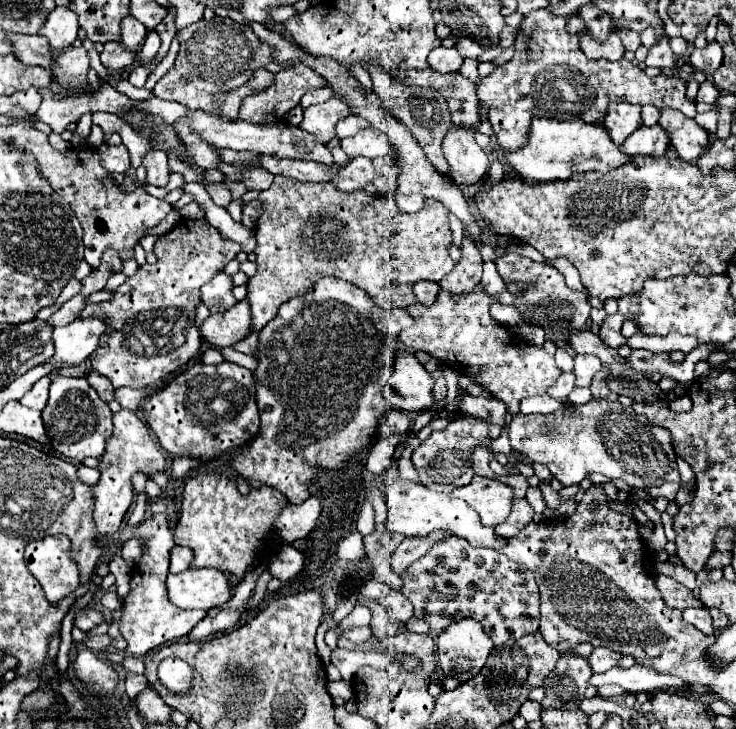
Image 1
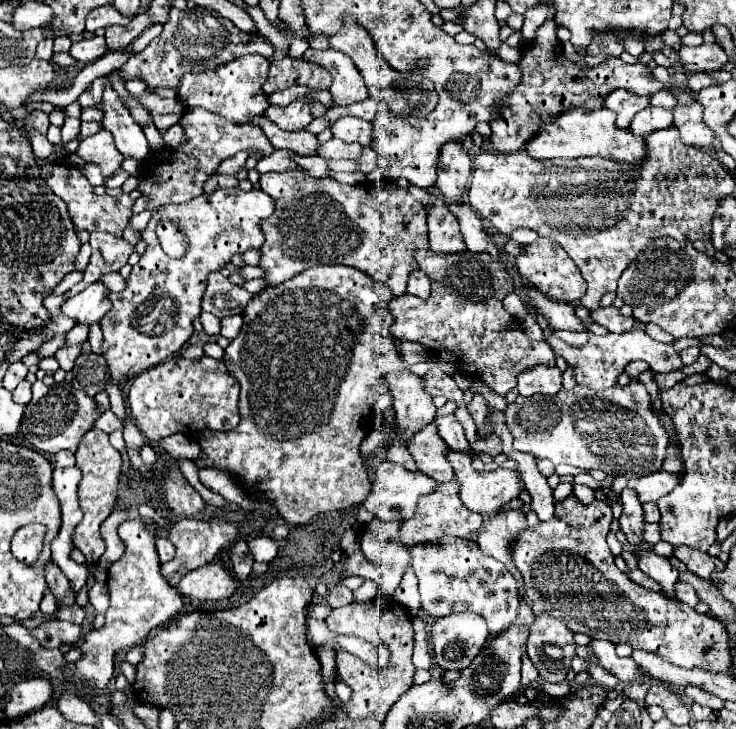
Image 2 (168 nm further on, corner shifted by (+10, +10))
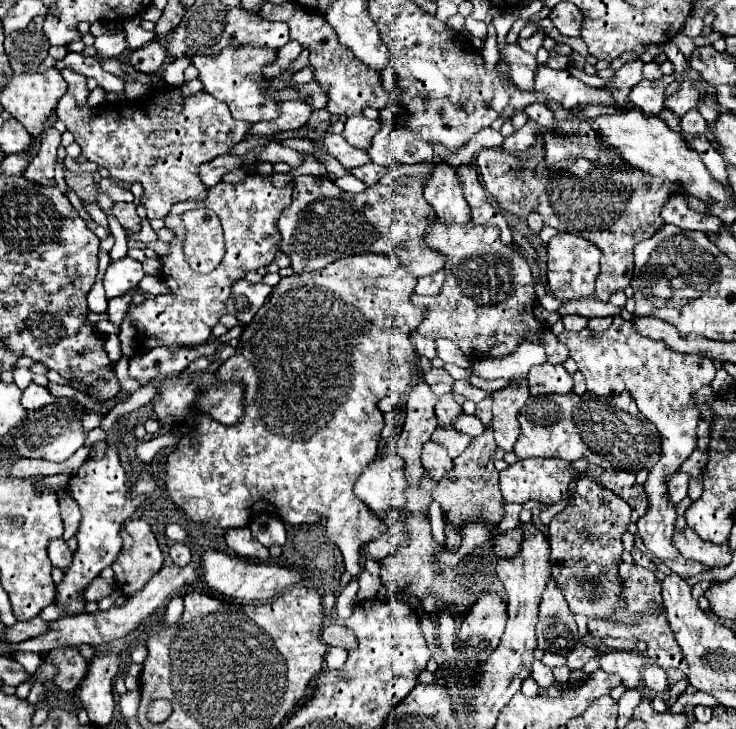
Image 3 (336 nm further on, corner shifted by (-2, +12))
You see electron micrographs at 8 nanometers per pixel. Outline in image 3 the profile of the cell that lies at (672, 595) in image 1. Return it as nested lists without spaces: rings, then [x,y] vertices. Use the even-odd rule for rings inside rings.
[[[618,564],[618,580],[620,580],[620,596],[626,602],[630,612],[644,612],[648,604],[662,604],[660,590],[662,586],[656,582],[654,572],[636,566],[636,564]]]

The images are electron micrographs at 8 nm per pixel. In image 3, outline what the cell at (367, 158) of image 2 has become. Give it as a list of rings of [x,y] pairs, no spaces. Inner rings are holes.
[[[370,162],[370,164],[366,164],[366,166],[358,166],[358,168],[352,168],[352,170],[350,170],[350,174],[352,174],[352,176],[356,176],[358,180],[362,180],[366,186],[374,186],[374,184],[378,184],[378,180],[382,178],[382,172],[386,174],[386,168],[384,168],[384,166],[378,166],[378,164],[374,164],[374,162]]]

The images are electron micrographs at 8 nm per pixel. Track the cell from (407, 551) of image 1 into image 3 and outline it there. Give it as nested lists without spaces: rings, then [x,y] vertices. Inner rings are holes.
[[[486,428],[482,436],[474,438],[470,446],[458,458],[454,458],[454,468],[432,490],[432,498],[440,502],[442,510],[452,510],[452,522],[462,522],[462,528],[470,524],[468,514],[472,514],[476,508],[482,508],[486,520],[490,520],[492,524],[498,524],[502,520],[502,494],[498,488],[498,470],[494,468],[492,460],[496,448],[498,446],[494,440],[494,430]]]

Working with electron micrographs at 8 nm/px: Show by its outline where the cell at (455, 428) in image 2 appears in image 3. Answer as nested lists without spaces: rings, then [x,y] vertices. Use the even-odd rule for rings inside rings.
[[[452,394],[442,396],[442,398],[438,400],[438,404],[436,404],[436,416],[438,416],[438,422],[440,422],[442,426],[446,426],[446,428],[452,428],[454,420],[458,418],[460,412],[462,412],[462,408],[454,402]]]

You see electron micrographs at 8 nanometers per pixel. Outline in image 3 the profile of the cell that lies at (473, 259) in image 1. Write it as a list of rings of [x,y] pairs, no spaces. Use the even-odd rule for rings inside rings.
[[[438,162],[430,180],[424,186],[424,198],[432,204],[436,216],[444,222],[470,222],[468,216],[468,202],[464,200],[462,184],[456,176],[456,168],[448,162]]]

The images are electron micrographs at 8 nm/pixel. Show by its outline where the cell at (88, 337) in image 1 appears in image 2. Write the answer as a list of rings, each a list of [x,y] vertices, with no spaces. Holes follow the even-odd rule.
[[[94,282],[92,286],[86,286],[80,294],[68,298],[62,304],[62,314],[72,318],[76,324],[98,324],[104,314],[110,310],[110,302],[108,302],[108,290],[100,284]]]

